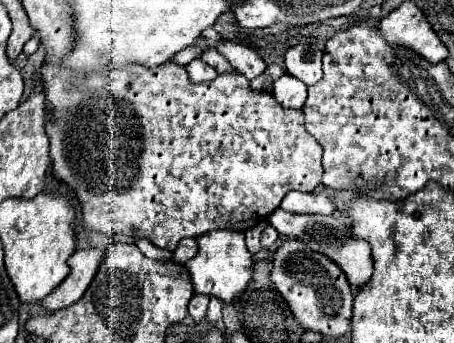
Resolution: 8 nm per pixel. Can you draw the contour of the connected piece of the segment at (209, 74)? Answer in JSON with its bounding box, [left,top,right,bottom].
[187,58,217,84]

